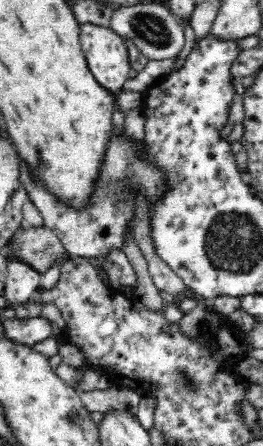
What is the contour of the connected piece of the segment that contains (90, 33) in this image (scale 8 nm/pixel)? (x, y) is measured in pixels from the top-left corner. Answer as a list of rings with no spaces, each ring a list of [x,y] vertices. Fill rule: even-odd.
[[[84,23],[79,40],[88,69],[95,80],[107,91],[117,92],[126,83],[130,71],[124,38],[109,27]]]

